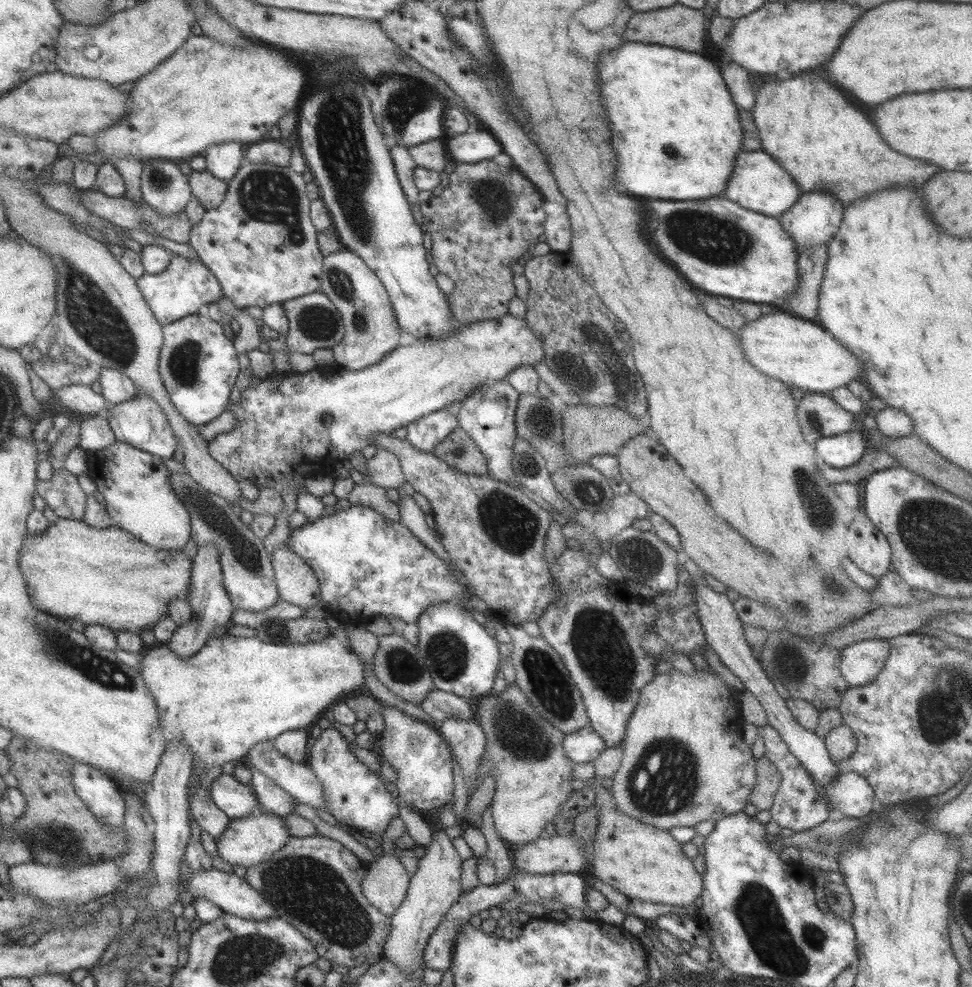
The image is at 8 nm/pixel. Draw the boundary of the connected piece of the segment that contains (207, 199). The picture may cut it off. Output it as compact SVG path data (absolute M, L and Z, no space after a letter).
M194 171L189 174L191 192L206 209L215 209L226 197L228 181L216 178L211 172Z

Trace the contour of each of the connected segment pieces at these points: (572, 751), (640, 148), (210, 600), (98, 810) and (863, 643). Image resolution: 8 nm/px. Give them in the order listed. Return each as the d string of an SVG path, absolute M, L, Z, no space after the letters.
M584 725L576 732L566 734L563 747L565 755L576 764L593 762L604 750L606 744L604 739L590 726Z
M626 41L622 44L622 48L616 48L612 52L606 52L600 56L597 66L598 86L600 86L600 94L602 94L602 104L606 110L606 120L609 124L609 132L611 135L611 145L613 150L617 152L617 169L615 172L615 182L618 187L625 192L632 192L638 196L662 199L662 200L698 200L709 199L712 197L722 196L724 190L728 188L730 175L734 170L736 156L741 150L742 142L742 125L738 118L739 108L732 102L732 96L720 76L720 68L714 62L706 58L706 55L694 52L682 51L676 48L663 46L660 44L644 44L632 41Z
M214 545L199 547L192 562L189 581L189 593L186 599L193 610L192 620L187 625L180 625L168 642L169 648L184 660L189 656L194 656L207 643L217 628L232 625L232 613L235 611L233 602L224 586L219 552Z
M77 762L71 771L75 791L90 812L102 824L121 826L125 802L117 781L106 771L82 762Z
M887 639L861 640L842 649L840 674L850 687L874 681L886 664L891 644Z

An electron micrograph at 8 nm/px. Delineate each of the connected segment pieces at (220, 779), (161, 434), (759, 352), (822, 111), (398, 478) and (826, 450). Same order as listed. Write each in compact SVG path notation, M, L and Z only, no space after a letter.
M221 773L211 784L211 797L216 806L231 819L257 813L257 801L252 789L240 783L233 773Z
M146 392L139 393L138 396L134 397L134 400L110 404L104 417L110 422L116 441L130 444L134 448L149 452L149 454L160 459L174 458L175 451L178 448L176 436L174 436L174 432L168 424L166 414L160 410L160 406Z
M778 312L747 321L736 333L744 356L754 368L804 392L830 394L835 388L863 378L863 364L818 322Z
M802 74L784 82L768 82L756 95L756 104L751 110L760 133L762 150L785 168L800 187L802 195L808 192L828 191L834 194L845 207L875 192L900 186L918 186L938 172L936 166L924 164L922 160L908 158L888 146L880 136L878 128L870 118L850 104L844 94L832 86L832 81L824 80L824 74Z
M377 447L374 457L366 462L366 470L368 476L365 477L365 482L385 489L398 489L405 482L399 459L394 452L389 451L387 448Z
M854 429L844 434L820 438L815 452L833 468L848 468L857 464L868 450L863 433Z

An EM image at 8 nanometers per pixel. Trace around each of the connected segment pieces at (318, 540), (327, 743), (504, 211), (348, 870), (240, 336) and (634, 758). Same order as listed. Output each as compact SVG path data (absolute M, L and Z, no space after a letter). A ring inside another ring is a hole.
M352 505L344 511L335 511L333 514L327 513L327 515L317 518L315 521L309 520L304 526L300 526L300 528L296 528L292 531L287 546L292 552L300 556L300 558L314 571L320 583L321 600L325 603L327 610L335 621L366 623L376 617L396 616L406 623L417 623L420 614L428 607L450 601L459 603L460 597L464 595L467 597L470 596L470 594L467 594L465 586L455 577L453 572L450 572L448 565L442 562L431 550L424 547L424 544L420 543L420 540L416 539L416 536L412 535L412 532L404 527L404 524L400 521L391 521L389 518L380 515L379 512L367 506Z
M334 727L326 728L317 740L311 741L308 766L316 773L318 780L322 783L323 791L327 798L328 812L348 827L363 828L379 835L384 835L390 821L399 816L400 800L395 794L387 791L386 784L348 749L348 742L344 735L340 733L340 729Z
M482 160L478 164L456 163L449 179L450 184L444 188L438 200L432 195L428 200L419 202L425 218L422 228L430 234L433 242L431 254L434 264L440 273L454 281L455 289L447 295L447 299L460 324L500 318L508 313L509 300L517 294L510 265L522 261L522 254L536 244L545 231L546 212L542 209L545 198L535 184L508 161L504 164L494 164L492 160Z
M316 834L306 838L290 837L270 860L248 867L243 880L274 906L276 917L292 924L293 928L312 942L319 957L325 958L332 965L347 966L350 969L367 962L374 965L381 961L384 958L384 946L392 931L392 918L374 908L363 894L361 885L367 874L366 866L339 841Z
M226 296L220 298L217 303L223 313L231 314L240 325L240 330L233 338L237 354L248 353L250 350L258 349L263 338L258 331L255 318L250 316L245 309L238 308L236 303Z
M696 669L691 675L682 674L682 672L674 671L670 674L656 674L655 679L648 682L641 690L637 707L634 708L627 731L625 734L625 749L621 760L619 771L613 777L612 793L613 799L616 801L617 807L628 816L641 820L662 830L670 830L676 826L691 826L703 820L717 821L725 816L730 816L742 812L749 802L749 796L756 784L756 765L757 760L752 755L751 746L744 740L743 726L745 720L741 714L741 706L739 705L739 697L741 691L736 692L725 683L725 680L716 674L704 672L704 670Z

